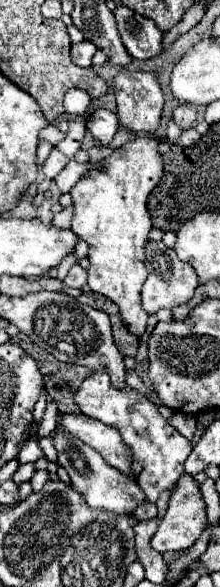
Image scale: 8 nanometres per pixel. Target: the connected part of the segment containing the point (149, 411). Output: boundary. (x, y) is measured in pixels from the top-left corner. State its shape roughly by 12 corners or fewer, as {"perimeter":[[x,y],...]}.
{"perimeter":[[104,369],[82,381],[74,401],[114,427],[148,501],[170,491],[192,445],[160,405]]}

